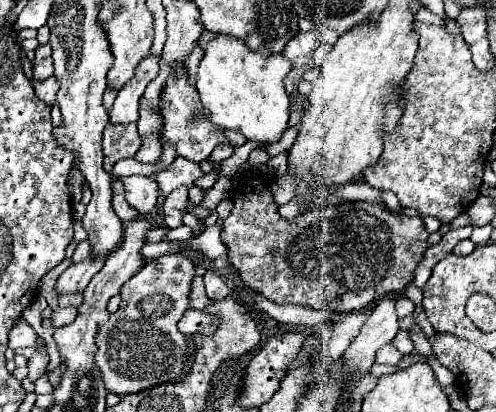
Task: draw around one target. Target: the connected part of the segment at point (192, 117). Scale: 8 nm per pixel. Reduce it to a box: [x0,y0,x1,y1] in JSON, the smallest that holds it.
[161,69,227,163]

